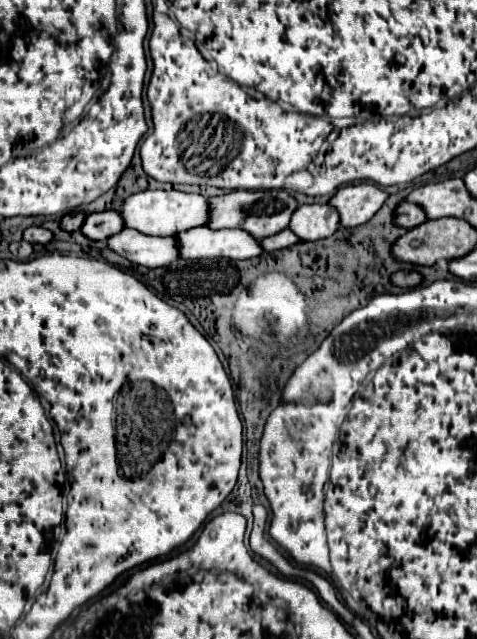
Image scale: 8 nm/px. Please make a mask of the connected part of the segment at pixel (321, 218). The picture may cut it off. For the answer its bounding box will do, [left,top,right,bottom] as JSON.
[290,205,340,241]

